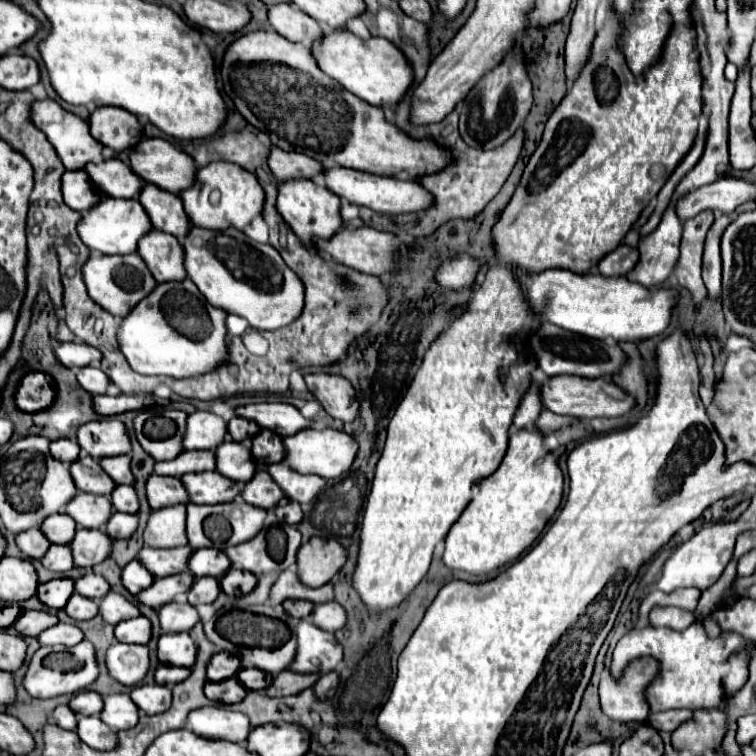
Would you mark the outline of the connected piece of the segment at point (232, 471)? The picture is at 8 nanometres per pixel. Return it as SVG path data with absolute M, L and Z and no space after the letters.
M224 441L216 451L216 471L234 483L248 483L256 471L248 443Z

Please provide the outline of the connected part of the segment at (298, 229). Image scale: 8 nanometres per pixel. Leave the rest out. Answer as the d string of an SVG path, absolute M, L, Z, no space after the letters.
M288 179L278 183L278 203L276 203L278 213L282 219L292 227L292 231L302 239L302 243L308 247L312 237L322 237L328 239L332 237L340 225L340 197L336 197L330 189L316 185L310 179Z

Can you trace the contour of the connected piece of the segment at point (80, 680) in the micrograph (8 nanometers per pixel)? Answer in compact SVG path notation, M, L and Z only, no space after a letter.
M84 639L76 647L64 647L64 645L40 647L28 665L28 671L22 679L22 687L36 699L48 699L48 697L76 693L88 687L96 679L96 675L98 675L98 665L96 665L94 647L90 641Z

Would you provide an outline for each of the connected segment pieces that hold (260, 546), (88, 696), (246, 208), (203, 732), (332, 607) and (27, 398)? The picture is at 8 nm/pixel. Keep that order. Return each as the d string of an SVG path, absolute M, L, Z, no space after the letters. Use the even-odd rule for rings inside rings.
M260 531L254 539L250 539L246 543L228 547L224 553L232 561L234 569L244 569L244 571L250 571L254 575L276 571L276 563L266 553L264 531Z
M80 691L70 699L68 707L76 715L98 715L102 711L102 695L94 691Z
M214 161L206 167L196 169L196 181L192 187L180 191L180 199L184 203L186 215L190 217L192 225L206 227L206 229L226 229L234 225L236 229L242 229L248 225L264 205L264 191L256 177L242 169L240 165L226 163L226 161ZM220 197L218 203L212 203L210 199Z
M200 707L188 715L188 729L206 739L222 739L238 745L246 743L250 721L244 713L228 711L224 707Z
M328 601L328 603L320 603L314 607L312 615L310 615L312 623L324 631L338 631L344 627L346 623L346 611L336 603L336 601Z
M28 373L28 377L22 377L16 393L14 403L20 411L32 413L46 409L56 397L56 387L52 377L44 373Z

